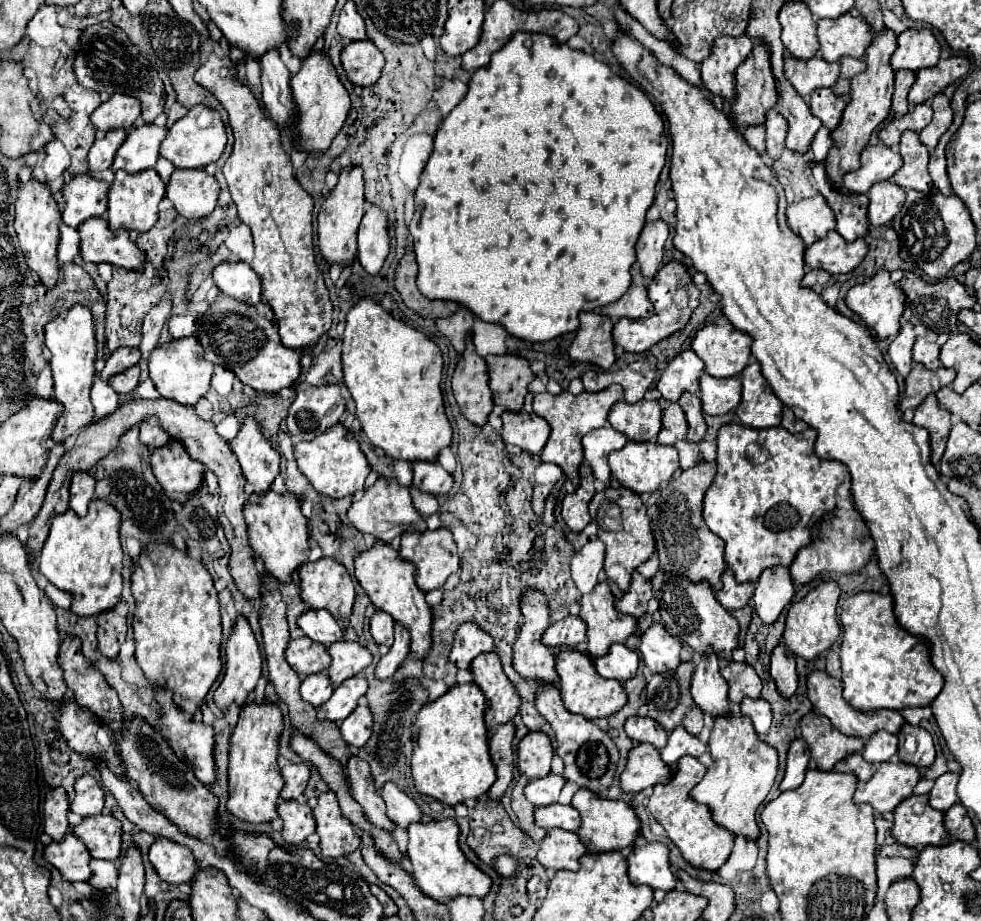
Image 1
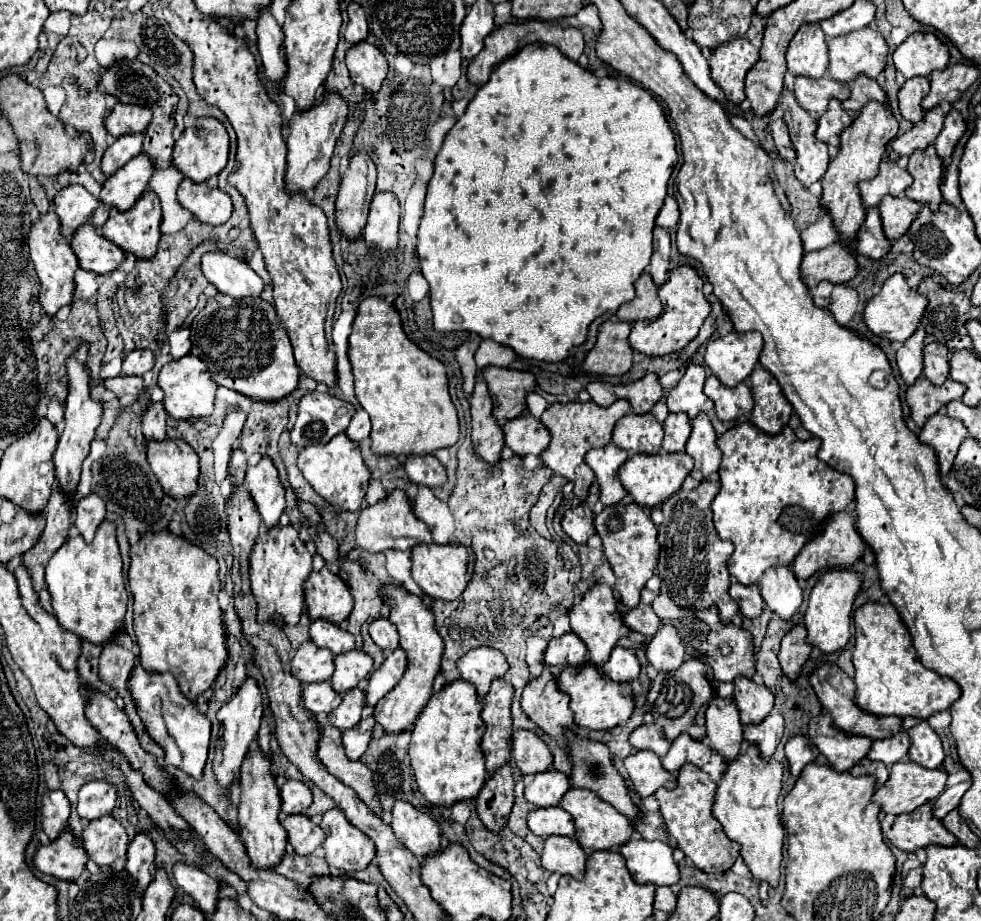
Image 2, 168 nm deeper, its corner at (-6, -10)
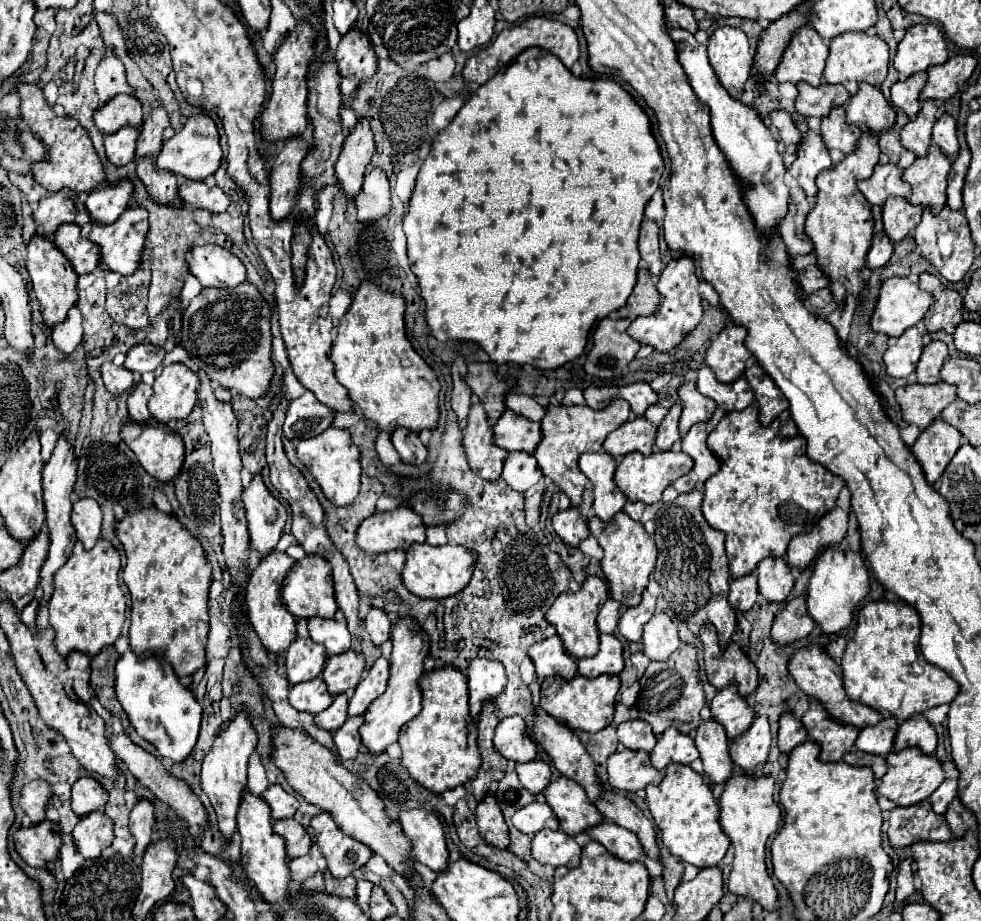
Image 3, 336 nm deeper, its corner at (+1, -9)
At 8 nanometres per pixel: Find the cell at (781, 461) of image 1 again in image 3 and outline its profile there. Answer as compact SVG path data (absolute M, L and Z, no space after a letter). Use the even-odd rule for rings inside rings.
M753 363L745 371L745 379L753 387L759 419L755 405L743 411L731 411L707 437L709 449L719 459L719 471L705 483L703 515L713 529L727 535L725 549L731 577L753 573L765 557L783 557L791 537L801 535L821 519L821 515L831 511L845 487L839 475L833 475L807 457L801 435L779 435L779 421L773 419L785 411L789 403L759 363Z

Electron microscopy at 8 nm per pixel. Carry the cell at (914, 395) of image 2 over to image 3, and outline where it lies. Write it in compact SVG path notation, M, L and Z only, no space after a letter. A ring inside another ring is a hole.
M939 381L935 385L905 385L895 391L897 403L903 411L905 423L915 423L919 429L925 429L937 419L937 415L957 397L955 387Z

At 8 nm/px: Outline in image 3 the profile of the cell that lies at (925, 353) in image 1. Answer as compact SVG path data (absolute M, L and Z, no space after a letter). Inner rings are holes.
M931 341L925 345L923 355L917 363L917 383L937 383L941 381L939 369L947 359L947 345L943 341Z

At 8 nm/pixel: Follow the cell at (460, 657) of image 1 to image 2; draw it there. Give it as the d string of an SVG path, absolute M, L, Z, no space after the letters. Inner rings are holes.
M474 648L466 656L458 660L458 668L464 680L470 680L476 686L480 698L484 698L490 690L494 678L504 678L508 672L508 662L504 654L494 648Z

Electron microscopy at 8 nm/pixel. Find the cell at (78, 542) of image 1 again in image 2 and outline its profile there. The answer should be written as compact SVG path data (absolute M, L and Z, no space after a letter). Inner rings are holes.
M104 520L96 530L92 544L86 544L80 536L66 540L46 566L46 586L52 596L56 618L66 632L72 632L92 644L112 642L112 638L122 630L128 604L116 526Z

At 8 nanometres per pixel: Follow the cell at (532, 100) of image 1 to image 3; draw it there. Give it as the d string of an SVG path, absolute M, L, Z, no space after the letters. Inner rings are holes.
M539 47L521 51L521 55L517 55L517 59L507 65L505 73L501 77L497 73L493 79L481 85L467 99L449 127L437 135L417 175L417 185L403 219L403 231L407 235L407 257L411 261L411 271L419 279L421 297L425 299L427 307L425 317L433 337L439 341L475 341L497 365L529 363L539 369L557 369L563 363L579 357L587 345L587 335L595 321L623 307L635 287L643 209L657 191L663 169L665 163L659 143L651 131L649 117L619 83L609 79L575 77L555 55Z

